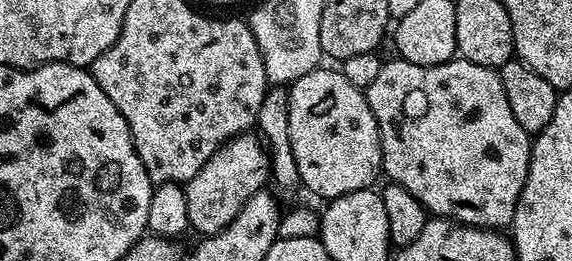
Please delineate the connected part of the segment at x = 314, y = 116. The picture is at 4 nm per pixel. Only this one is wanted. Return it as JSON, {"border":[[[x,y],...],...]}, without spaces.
{"border":[[[319,66],[289,85],[288,134],[292,138],[292,154],[296,158],[296,170],[301,187],[323,196],[323,201],[352,194],[356,190],[371,187],[382,172],[382,139],[378,123],[366,101],[363,89],[352,86],[341,71],[334,72],[327,66]]]}

